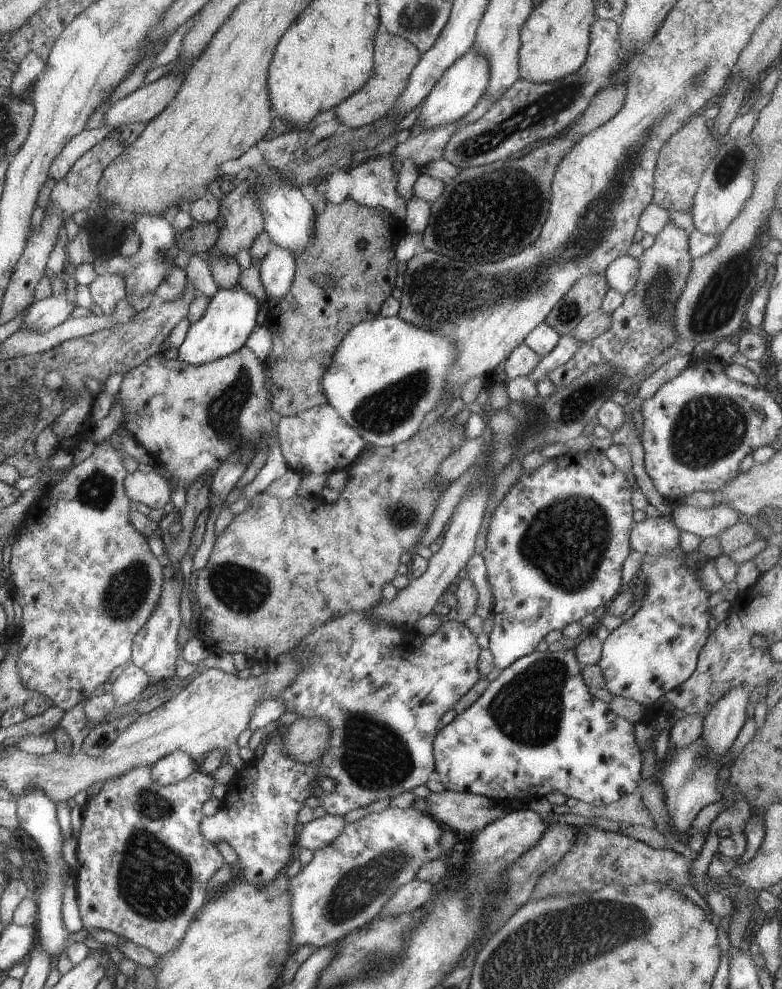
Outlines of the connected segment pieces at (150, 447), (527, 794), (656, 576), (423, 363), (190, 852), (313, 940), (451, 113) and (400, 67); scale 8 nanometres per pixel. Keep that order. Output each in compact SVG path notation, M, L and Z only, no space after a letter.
M246 345L200 365L183 365L177 358L167 360L157 352L123 375L116 394L116 399L122 406L122 424L145 448L157 467L147 474L137 471L124 476L124 493L133 504L140 502L149 508L163 508L165 503L170 502L171 482L186 489L201 473L211 471L213 474L217 465L220 465L235 447L251 445L255 451L258 436L265 436L265 442L268 447L270 445L273 430L270 404L267 406L267 392L263 382L262 362Z
M573 649L556 652L533 651L506 666L497 678L489 682L483 694L471 706L457 714L449 724L439 729L434 736L432 744L434 771L437 772L439 782L445 787L445 790L483 795L502 805L510 804L511 800L526 805L530 800L559 793L564 799L568 797L576 798L591 804L591 806L605 805L621 798L623 794L633 792L639 786L642 765L639 746L635 742L633 725L610 711L607 703L603 703L603 701L592 696L592 691L584 683L580 670L581 667Z
M677 548L661 556L642 556L641 566L636 571L637 580L645 584L646 591L640 600L641 606L630 618L621 621L602 642L602 651L596 662L603 673L605 687L613 696L625 697L638 702L645 708L653 704L662 694L679 686L695 670L698 654L709 636L707 624L709 610L707 604L710 592L705 592L701 582L693 576L685 564L685 555Z
M397 316L382 317L357 323L341 339L321 375L320 385L327 404L372 447L390 447L407 440L419 428L423 416L435 408L444 385L445 375L456 355L454 342L441 333L434 333L402 321Z
M152 764L134 766L127 772L106 780L95 796L87 798L86 807L81 808L80 811L82 825L78 838L76 839L74 890L82 928L85 928L87 931L90 931L92 928L109 930L109 932L113 932L113 934L117 934L117 936L123 936L126 941L129 940L137 944L137 946L143 946L143 948L147 948L147 950L157 955L164 955L173 952L178 947L178 944L181 942L190 925L195 911L208 897L206 884L208 883L209 877L213 876L213 873L224 863L224 860L215 844L205 840L199 830L199 823L202 817L201 806L203 806L203 802L209 798L211 788L213 788L215 784L212 775L206 775L205 773L199 772L199 770L195 770L179 782L161 786L151 778L151 767Z
M387 807L381 812L369 813L363 818L347 823L341 834L338 834L328 845L318 848L312 852L311 861L299 869L298 874L293 878L288 878L288 893L290 894L290 951L297 950L304 944L309 944L315 947L322 947L329 943L335 942L338 938L346 935L353 929L360 928L361 926L369 923L378 912L383 908L383 905L392 897L392 894L407 881L410 881L417 874L422 864L429 862L433 859L439 859L445 857L448 852L441 849L439 846L439 837L444 832L443 826L441 826L429 813L422 814L421 811L415 810L411 807L397 808Z
M471 48L465 54L456 58L455 62L441 73L437 82L426 94L425 102L421 104L421 111L416 120L423 124L422 131L446 125L469 112L485 92L489 73L486 58Z
M378 30L374 36L372 73L359 90L334 106L333 110L339 122L348 129L354 129L385 118L386 112L395 104L405 88L410 70L413 70L420 56L420 52L409 41L385 30Z

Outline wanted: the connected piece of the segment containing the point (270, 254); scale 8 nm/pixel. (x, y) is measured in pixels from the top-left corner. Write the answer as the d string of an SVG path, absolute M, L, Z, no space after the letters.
M271 244L257 267L260 282L269 301L282 299L294 277L294 254Z

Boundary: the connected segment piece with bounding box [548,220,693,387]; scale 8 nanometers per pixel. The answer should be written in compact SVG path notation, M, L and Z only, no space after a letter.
M669 220L657 234L652 244L643 249L637 262L637 282L623 297L621 304L610 314L610 323L603 334L584 342L575 354L548 372L556 387L564 387L591 365L607 361L612 370L618 368L624 376L635 376L648 367L650 362L679 338L673 328L675 302L687 278L693 258L689 254L690 236Z

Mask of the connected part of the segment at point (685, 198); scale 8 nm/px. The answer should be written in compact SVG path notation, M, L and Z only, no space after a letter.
M703 112L691 117L677 132L673 132L659 150L653 172L652 203L669 212L690 213L701 172L714 156L714 145L709 144L709 129Z

